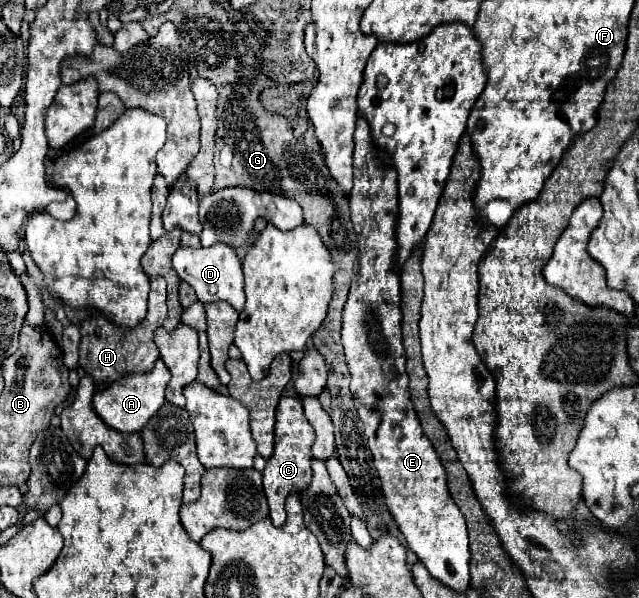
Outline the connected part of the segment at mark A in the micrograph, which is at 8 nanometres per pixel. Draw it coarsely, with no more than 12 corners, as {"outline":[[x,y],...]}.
{"outline":[[170,371],[130,373],[92,399],[98,417],[142,431],[162,407]]}

